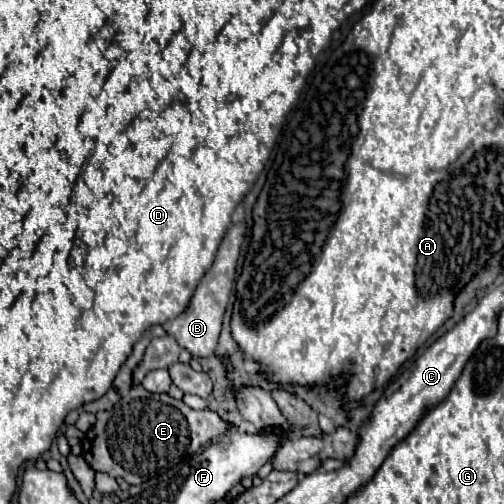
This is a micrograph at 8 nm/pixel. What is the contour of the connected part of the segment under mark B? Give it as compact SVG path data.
M245 223L233 225L229 229L229 233L225 235L225 239L221 241L215 261L209 267L209 271L205 273L205 277L199 281L187 309L177 315L171 321L165 321L161 327L167 331L167 335L175 337L175 341L187 349L193 357L211 357L219 339L219 331L221 331L221 323L223 323L223 313L227 309L229 303L229 293L235 281L235 269L237 269L237 257L239 257L239 249L243 243L243 233L245 233Z

